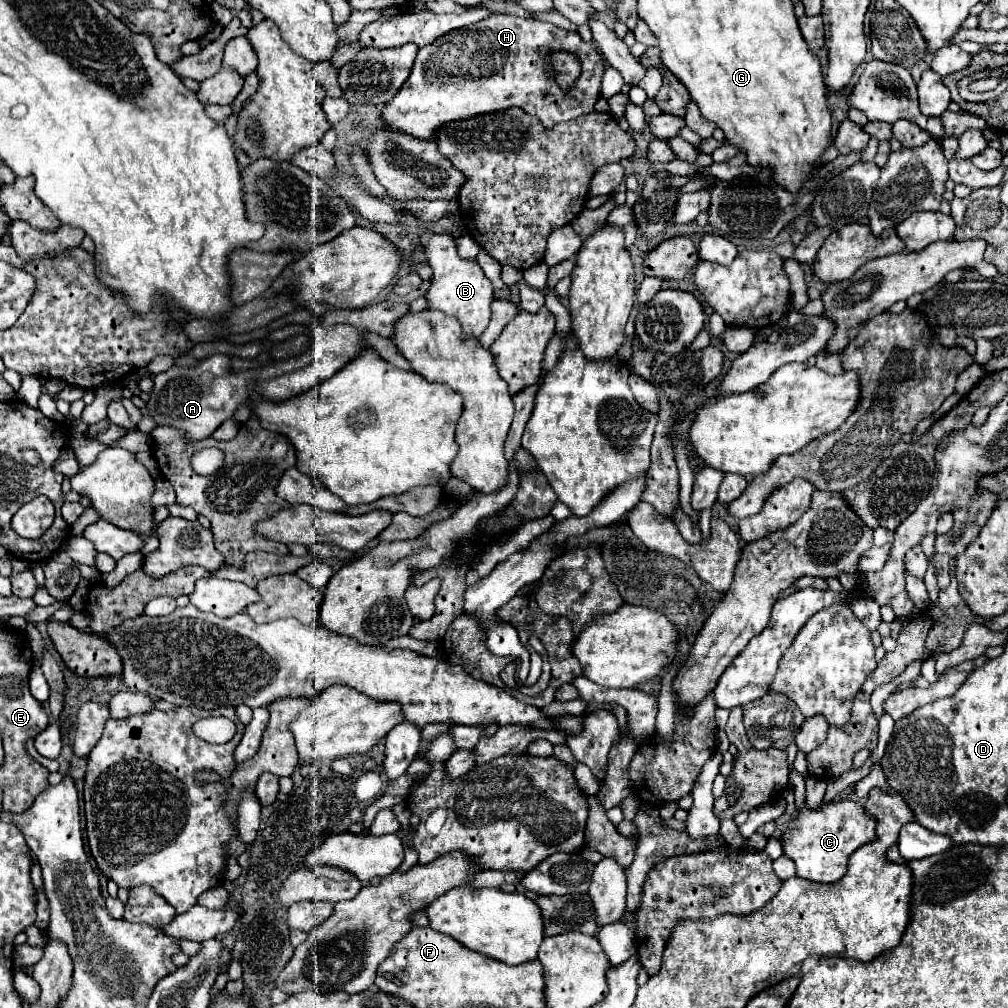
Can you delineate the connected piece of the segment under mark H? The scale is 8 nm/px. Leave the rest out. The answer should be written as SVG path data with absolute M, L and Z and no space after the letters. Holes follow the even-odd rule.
M496 14L488 16L488 20L480 20L480 24L452 30L446 36L440 36L436 42L420 48L412 68L412 76L408 78L404 88L400 88L400 92L392 98L392 102L388 102L384 108L384 122L390 128L402 130L416 138L432 140L434 130L440 128L442 124L520 106L526 110L526 114L538 116L546 128L552 128L558 122L572 120L594 110L594 104L600 98L602 74L604 74L604 58L600 56L600 52L596 52L596 48L590 42L584 42L578 32L566 32L550 22L540 22L534 18ZM556 50L576 54L582 66L578 80L568 90L562 90L554 78L550 52Z

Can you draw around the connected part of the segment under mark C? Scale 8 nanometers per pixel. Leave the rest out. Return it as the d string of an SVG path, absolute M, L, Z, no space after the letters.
M840 800L824 804L820 810L802 808L798 818L790 822L782 846L784 854L794 860L800 878L832 884L844 876L848 856L872 840L876 840L876 818L872 818L858 802Z

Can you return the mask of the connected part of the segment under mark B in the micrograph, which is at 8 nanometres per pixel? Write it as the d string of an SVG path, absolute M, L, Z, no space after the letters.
M424 234L420 238L424 244L424 254L428 256L428 264L434 270L430 290L426 292L426 310L440 310L458 318L462 324L462 336L478 338L490 322L490 304L494 300L492 282L484 276L476 260L462 260L456 254L456 244L450 234Z

